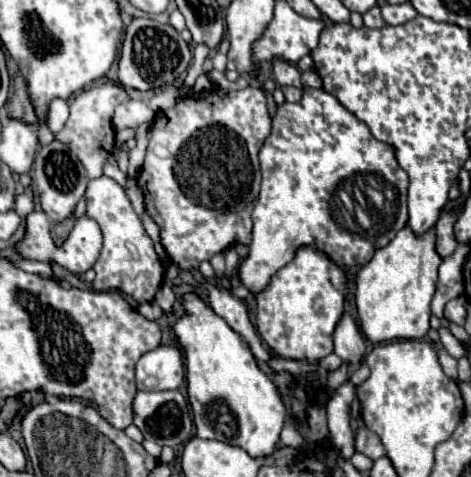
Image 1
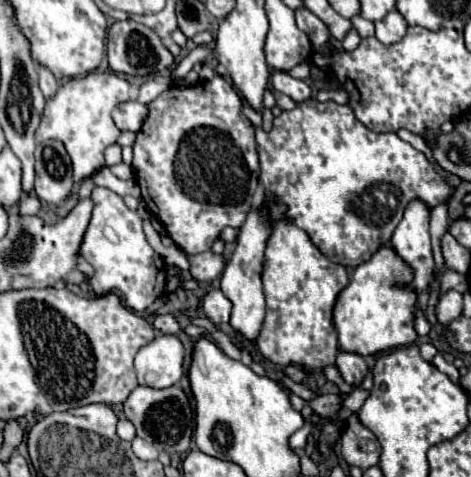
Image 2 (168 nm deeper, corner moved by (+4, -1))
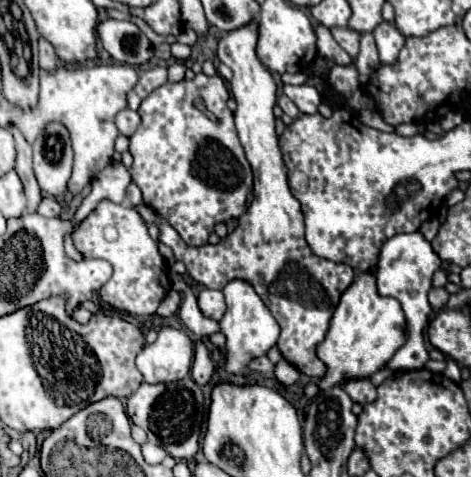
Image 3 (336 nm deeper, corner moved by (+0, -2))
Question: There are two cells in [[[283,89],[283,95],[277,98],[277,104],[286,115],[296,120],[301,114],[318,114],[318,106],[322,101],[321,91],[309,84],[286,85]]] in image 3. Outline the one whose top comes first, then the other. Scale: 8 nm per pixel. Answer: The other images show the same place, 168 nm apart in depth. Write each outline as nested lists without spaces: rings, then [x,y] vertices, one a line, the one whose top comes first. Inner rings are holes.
[[[309,84],[298,86],[286,85],[283,89],[283,94],[293,101],[301,114],[318,114],[318,106],[322,101],[321,91],[318,91]]]
[[[283,94],[281,97],[277,98],[277,104],[280,106],[280,109],[286,114],[289,115],[293,120],[296,120],[301,112],[298,107],[293,103],[293,101],[287,98],[287,95]]]

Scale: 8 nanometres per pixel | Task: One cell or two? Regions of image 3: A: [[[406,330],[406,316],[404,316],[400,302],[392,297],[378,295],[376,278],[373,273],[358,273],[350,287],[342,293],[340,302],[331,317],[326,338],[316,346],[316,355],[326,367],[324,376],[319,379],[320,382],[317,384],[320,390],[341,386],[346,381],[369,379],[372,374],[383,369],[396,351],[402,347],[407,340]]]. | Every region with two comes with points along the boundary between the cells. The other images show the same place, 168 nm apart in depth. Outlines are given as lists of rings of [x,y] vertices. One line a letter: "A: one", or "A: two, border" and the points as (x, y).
A: one

